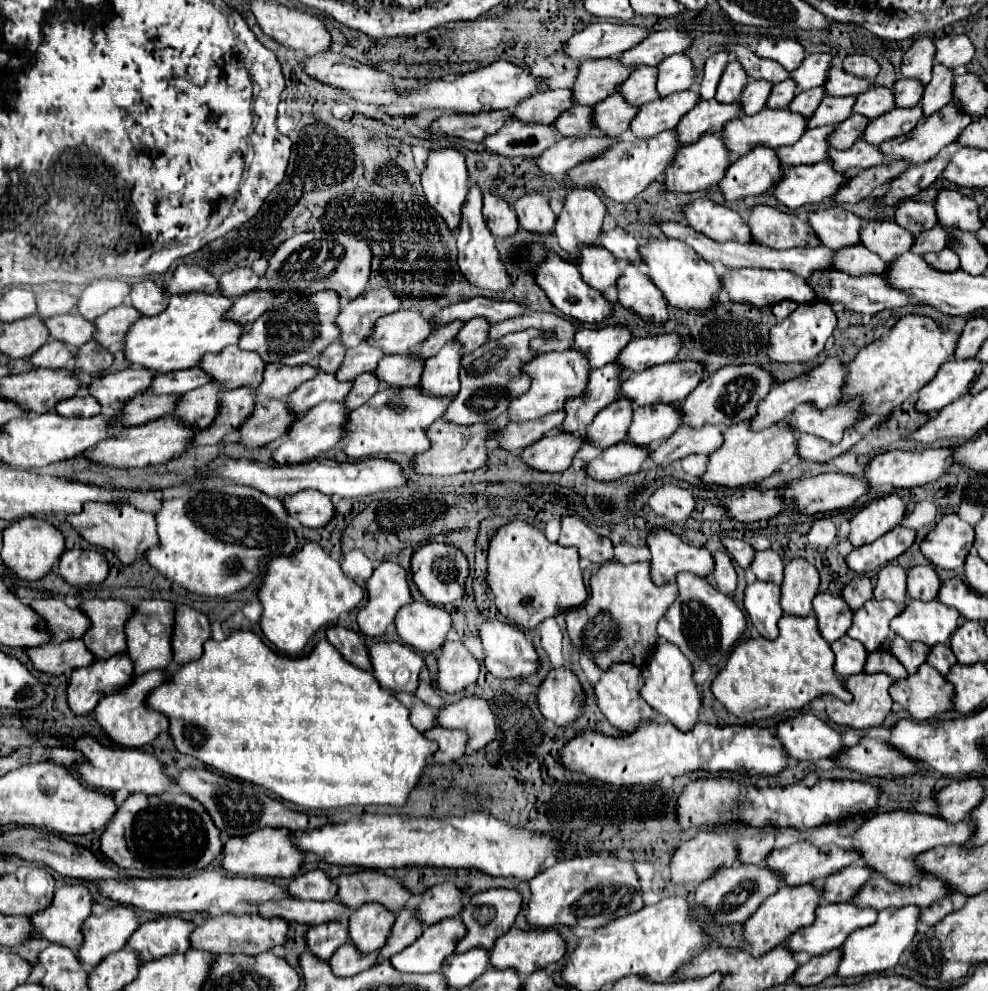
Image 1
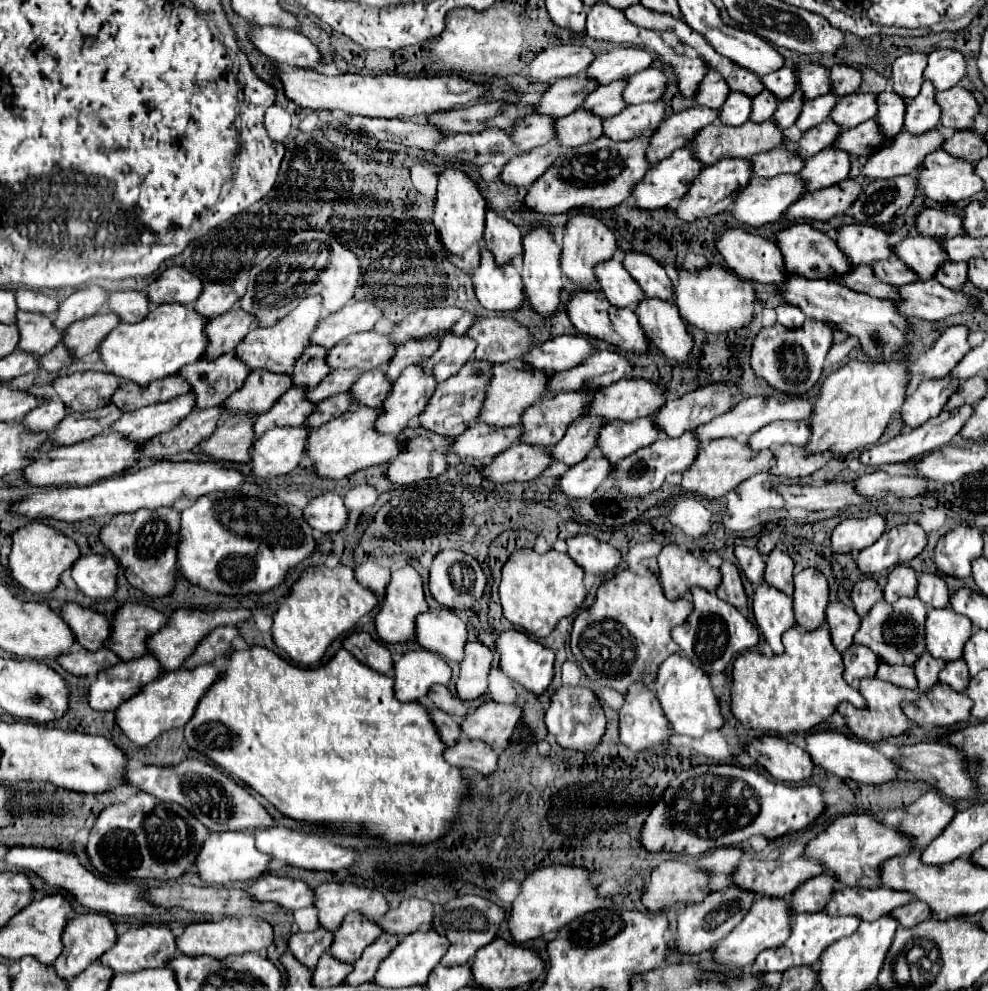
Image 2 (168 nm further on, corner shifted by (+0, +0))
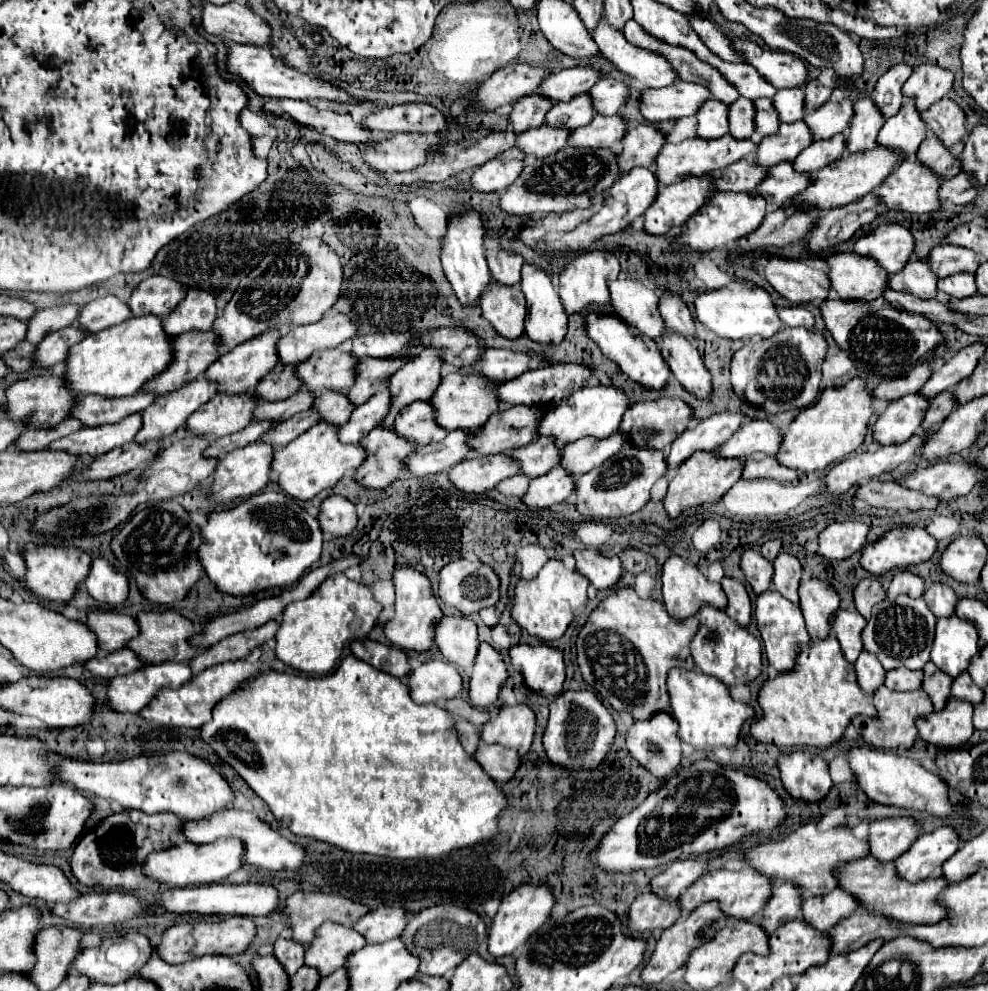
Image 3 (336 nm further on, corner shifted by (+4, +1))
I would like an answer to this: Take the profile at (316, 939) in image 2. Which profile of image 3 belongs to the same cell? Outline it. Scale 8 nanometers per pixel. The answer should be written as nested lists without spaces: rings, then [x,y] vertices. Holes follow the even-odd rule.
[[[276,939],[274,943],[274,957],[284,965],[288,975],[294,975],[304,965],[304,951],[306,949],[292,939]]]

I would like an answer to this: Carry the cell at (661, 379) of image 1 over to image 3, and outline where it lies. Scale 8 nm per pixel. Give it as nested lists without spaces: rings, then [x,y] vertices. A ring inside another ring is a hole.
[[[602,385],[584,387],[584,389],[578,389],[576,393],[564,397],[564,401],[560,401],[554,409],[550,409],[542,415],[542,421],[538,425],[538,435],[554,437],[554,441],[560,449],[566,443],[572,443],[586,435],[604,439],[618,431],[620,419],[626,409],[628,409],[628,399],[626,399],[624,391],[614,389],[614,387],[602,387]]]

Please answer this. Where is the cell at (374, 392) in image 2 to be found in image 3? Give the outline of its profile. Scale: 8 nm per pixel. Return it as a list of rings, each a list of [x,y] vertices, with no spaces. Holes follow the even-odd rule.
[[[322,391],[314,399],[312,407],[320,415],[320,421],[330,423],[330,425],[338,425],[338,427],[344,425],[348,421],[350,413],[354,411],[348,397],[342,393],[334,393],[334,391]]]

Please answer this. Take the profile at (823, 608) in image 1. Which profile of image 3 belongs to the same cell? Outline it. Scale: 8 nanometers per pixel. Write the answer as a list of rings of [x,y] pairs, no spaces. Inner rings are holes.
[[[836,611],[836,615],[832,617],[832,633],[836,635],[836,639],[842,645],[842,653],[844,657],[854,663],[856,657],[862,653],[862,631],[864,631],[866,619],[860,617],[860,613],[856,611]]]

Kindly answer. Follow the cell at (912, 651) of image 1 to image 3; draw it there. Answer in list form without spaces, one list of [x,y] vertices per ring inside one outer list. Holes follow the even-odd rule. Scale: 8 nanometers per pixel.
[[[932,661],[924,667],[924,681],[922,681],[922,689],[930,695],[934,709],[940,711],[944,709],[946,701],[952,697],[950,695],[950,687],[952,687],[952,677],[948,677],[946,673],[942,673],[936,665],[932,665]]]

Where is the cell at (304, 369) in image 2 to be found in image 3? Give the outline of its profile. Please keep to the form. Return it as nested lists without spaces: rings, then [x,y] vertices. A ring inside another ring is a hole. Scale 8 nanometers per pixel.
[[[278,363],[252,391],[254,397],[260,397],[262,401],[280,401],[290,395],[294,395],[300,389],[300,381],[294,375],[292,365]]]

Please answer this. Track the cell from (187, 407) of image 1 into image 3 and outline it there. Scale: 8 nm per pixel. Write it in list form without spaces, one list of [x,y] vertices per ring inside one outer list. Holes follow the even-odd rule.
[[[128,415],[124,421],[114,425],[100,425],[92,429],[80,429],[76,433],[70,433],[68,437],[62,437],[58,441],[52,441],[48,445],[48,451],[64,451],[76,457],[98,457],[104,455],[124,443],[130,443],[134,435],[140,431],[142,415]]]

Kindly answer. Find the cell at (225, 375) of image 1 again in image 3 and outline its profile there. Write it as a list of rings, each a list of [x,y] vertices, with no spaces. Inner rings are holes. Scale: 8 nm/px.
[[[198,377],[182,389],[154,399],[154,403],[142,411],[142,429],[136,433],[134,441],[140,445],[148,441],[162,441],[180,429],[184,421],[214,395],[216,383],[206,377]]]

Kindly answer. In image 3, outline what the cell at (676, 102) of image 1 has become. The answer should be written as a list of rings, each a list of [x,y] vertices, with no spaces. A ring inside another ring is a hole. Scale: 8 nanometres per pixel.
[[[596,115],[588,125],[570,131],[568,147],[584,147],[584,149],[616,149],[628,129],[626,119],[620,115],[604,117]]]

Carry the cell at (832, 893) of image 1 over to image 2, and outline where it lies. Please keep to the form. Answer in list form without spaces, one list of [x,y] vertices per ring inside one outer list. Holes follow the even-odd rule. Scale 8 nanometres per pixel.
[[[820,874],[806,880],[792,896],[790,904],[794,912],[820,912],[832,898],[832,890],[836,886],[836,878],[832,874]]]

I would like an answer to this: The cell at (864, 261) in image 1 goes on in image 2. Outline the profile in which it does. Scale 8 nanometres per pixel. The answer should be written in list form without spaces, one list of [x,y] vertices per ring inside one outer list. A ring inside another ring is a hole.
[[[898,258],[888,260],[888,262],[876,262],[876,266],[872,266],[872,270],[876,270],[876,278],[880,278],[882,282],[888,282],[892,286],[902,286],[908,282],[914,282],[918,276],[906,268],[904,262],[900,262]]]

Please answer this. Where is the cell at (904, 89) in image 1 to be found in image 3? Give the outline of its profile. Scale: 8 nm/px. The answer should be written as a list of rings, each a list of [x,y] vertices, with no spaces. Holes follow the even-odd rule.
[[[870,97],[854,99],[854,117],[850,133],[846,135],[846,149],[850,153],[860,153],[876,147],[876,133],[884,125],[880,109]]]

